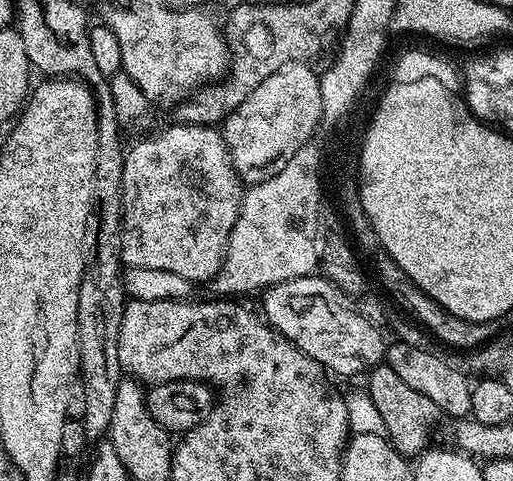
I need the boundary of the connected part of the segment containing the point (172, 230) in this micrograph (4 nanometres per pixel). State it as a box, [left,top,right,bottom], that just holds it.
[122,124,242,284]

